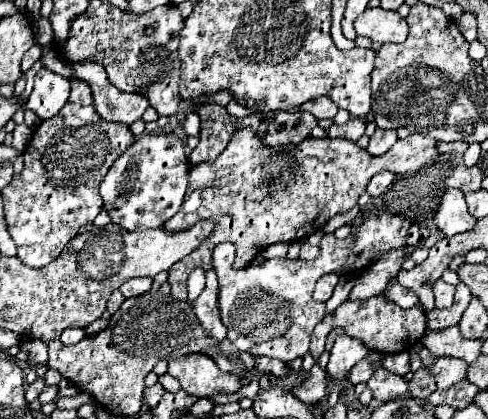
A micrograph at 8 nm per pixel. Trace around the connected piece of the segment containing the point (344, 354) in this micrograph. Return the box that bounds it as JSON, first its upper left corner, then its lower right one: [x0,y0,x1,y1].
[327,334,369,390]

